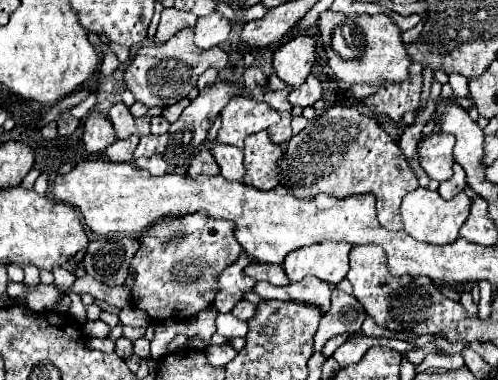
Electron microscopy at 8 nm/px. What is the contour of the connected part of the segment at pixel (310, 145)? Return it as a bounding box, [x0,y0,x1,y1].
[279,104,419,231]

